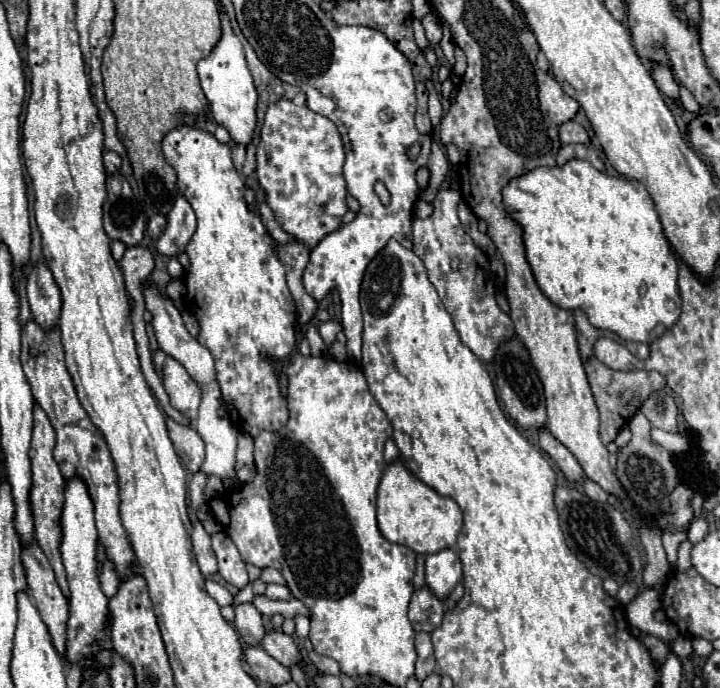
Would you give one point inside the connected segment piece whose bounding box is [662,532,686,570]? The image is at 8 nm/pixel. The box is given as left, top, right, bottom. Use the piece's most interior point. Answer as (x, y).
(671, 540)

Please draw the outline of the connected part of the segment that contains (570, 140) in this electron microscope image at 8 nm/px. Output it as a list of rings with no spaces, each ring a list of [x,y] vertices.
[[[574,120],[560,126],[560,140],[562,144],[590,144],[586,130]]]

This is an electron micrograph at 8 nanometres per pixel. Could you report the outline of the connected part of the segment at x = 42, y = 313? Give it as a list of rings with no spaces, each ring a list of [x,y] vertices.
[[[38,264],[32,270],[32,274],[28,276],[26,292],[28,292],[28,302],[30,302],[34,322],[42,330],[50,332],[58,324],[62,298],[60,298],[60,290],[52,278],[52,272],[48,270],[46,264]]]

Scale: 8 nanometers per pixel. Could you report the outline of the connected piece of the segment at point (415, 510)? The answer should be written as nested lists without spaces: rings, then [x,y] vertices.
[[[402,458],[390,462],[378,486],[378,528],[390,542],[404,544],[416,554],[434,554],[456,544],[462,528],[462,510],[452,498],[438,494],[434,488],[416,478]]]

